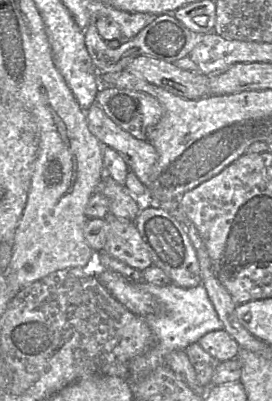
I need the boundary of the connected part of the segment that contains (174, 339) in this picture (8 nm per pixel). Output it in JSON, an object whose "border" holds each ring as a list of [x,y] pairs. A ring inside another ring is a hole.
{"border":[[[138,281],[133,284],[140,290],[150,293],[159,303],[158,312],[142,317],[151,328],[155,342],[145,353],[130,361],[129,370],[134,378],[141,378],[158,366],[166,364],[165,360],[170,352],[184,351],[187,346],[197,343],[205,334],[224,329],[203,284],[191,288],[183,288],[175,284],[158,287]]]}

